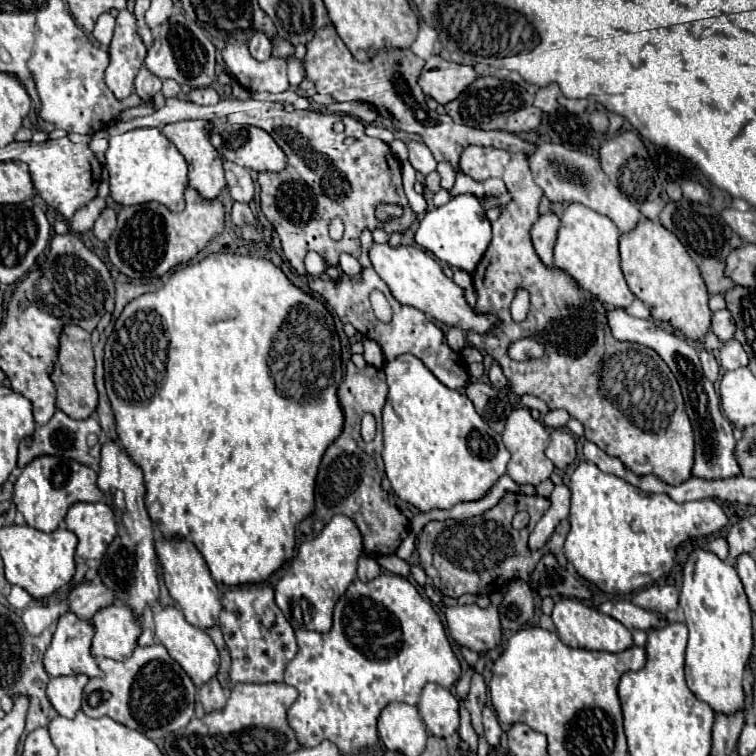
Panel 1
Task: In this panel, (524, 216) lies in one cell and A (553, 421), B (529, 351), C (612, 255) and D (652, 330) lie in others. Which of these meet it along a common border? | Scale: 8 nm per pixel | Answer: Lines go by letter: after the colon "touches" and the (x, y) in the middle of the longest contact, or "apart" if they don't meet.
A: touches (561, 408)
B: touches (528, 359)
C: touches (577, 282)
D: touches (672, 374)

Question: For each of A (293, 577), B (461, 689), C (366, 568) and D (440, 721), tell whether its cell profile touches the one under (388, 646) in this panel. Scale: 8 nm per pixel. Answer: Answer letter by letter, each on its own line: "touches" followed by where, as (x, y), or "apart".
A: touches (332, 615)
B: touches (456, 681)
C: touches (369, 580)
D: touches (436, 684)

